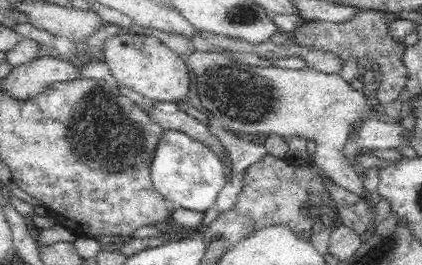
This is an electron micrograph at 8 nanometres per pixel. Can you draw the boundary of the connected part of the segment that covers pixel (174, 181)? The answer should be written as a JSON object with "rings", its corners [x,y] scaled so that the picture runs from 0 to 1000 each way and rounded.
{"rings":[[[391,494],[358,619],[358,679],[410,781],[486,800],[509,777],[514,736],[540,679],[531,619],[488,551],[422,494]]]}

